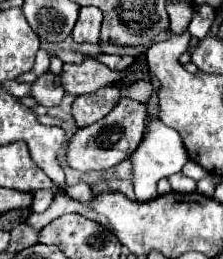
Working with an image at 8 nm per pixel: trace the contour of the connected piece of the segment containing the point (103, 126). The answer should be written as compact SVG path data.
M121 97L119 105L105 115L103 119L77 129L77 133L69 139L65 149L65 159L71 169L77 171L91 171L91 169L111 169L113 165L127 159L137 145L142 141L145 133L145 117L147 107L129 97Z

